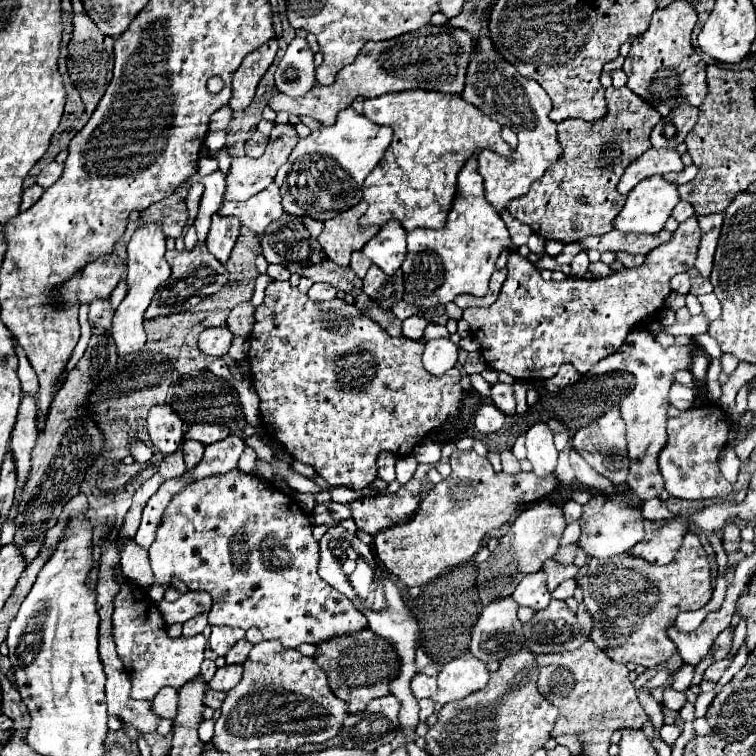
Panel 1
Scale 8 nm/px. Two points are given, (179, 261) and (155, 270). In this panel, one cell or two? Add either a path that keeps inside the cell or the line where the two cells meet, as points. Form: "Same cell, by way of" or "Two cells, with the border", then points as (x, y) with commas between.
Two cells, with the border (145, 322), (144, 313), (151, 303), (155, 290), (162, 283), (165, 283), (165, 280), (171, 275), (171, 267), (166, 261), (166, 251)

